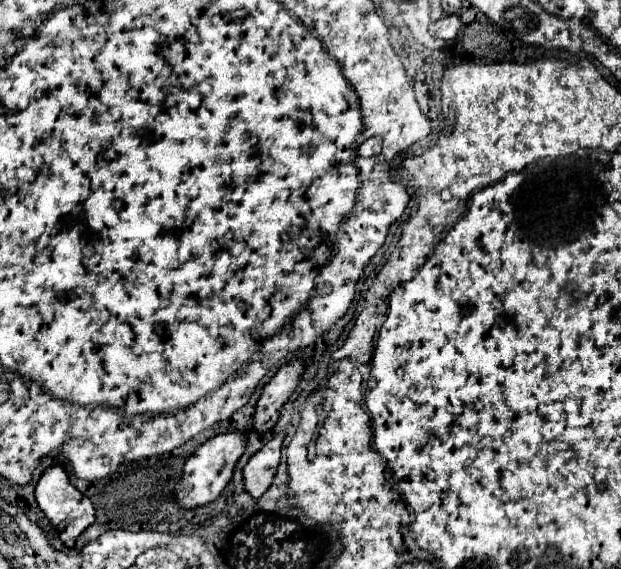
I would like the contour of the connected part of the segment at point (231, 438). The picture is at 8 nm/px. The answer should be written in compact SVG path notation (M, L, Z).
M226 432L226 434L218 434L210 440L206 440L200 448L196 448L196 452L186 460L184 464L184 474L180 476L180 480L174 486L174 500L182 506L182 508L198 508L204 504L214 502L220 492L224 490L224 486L230 482L234 466L238 462L238 458L244 452L244 444L246 438L242 432Z

